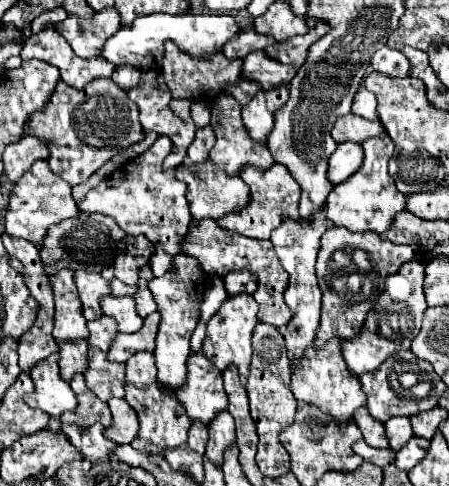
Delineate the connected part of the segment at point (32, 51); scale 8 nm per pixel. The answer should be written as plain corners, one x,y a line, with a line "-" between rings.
45,27
41,33
31,35
21,49
21,59
41,59
55,65
61,71
61,79
79,91
93,79
111,77
115,71
115,65
107,63
103,57
77,57
69,43
53,27

